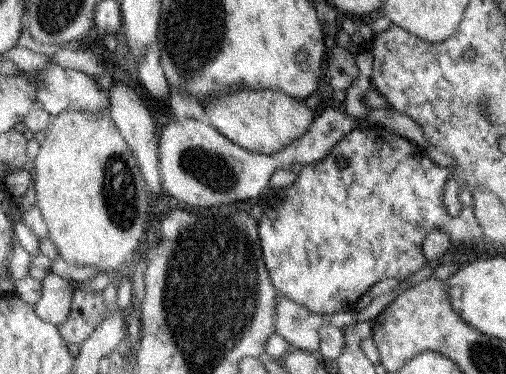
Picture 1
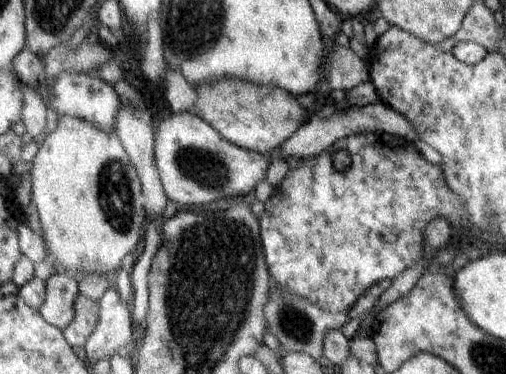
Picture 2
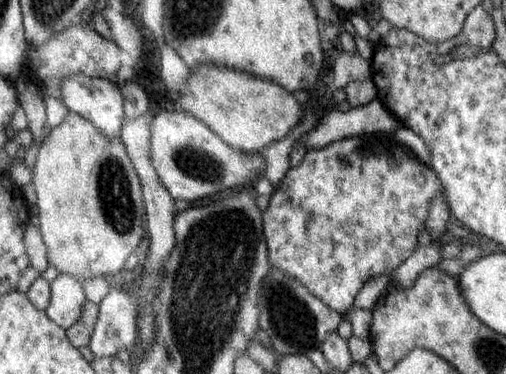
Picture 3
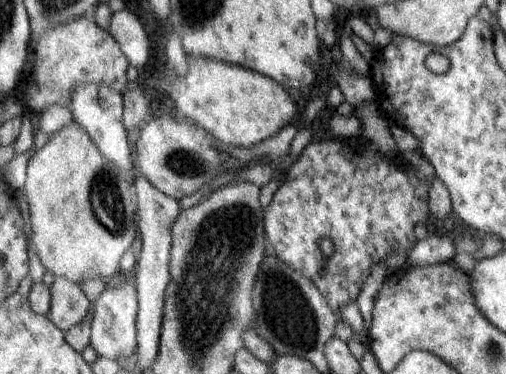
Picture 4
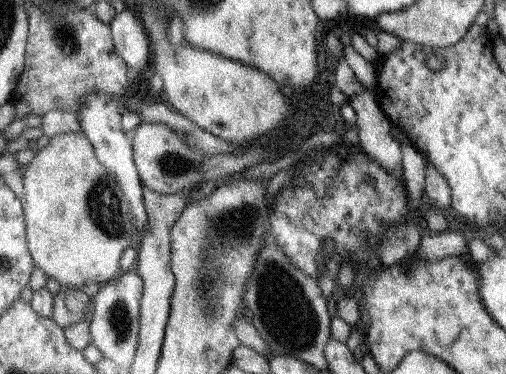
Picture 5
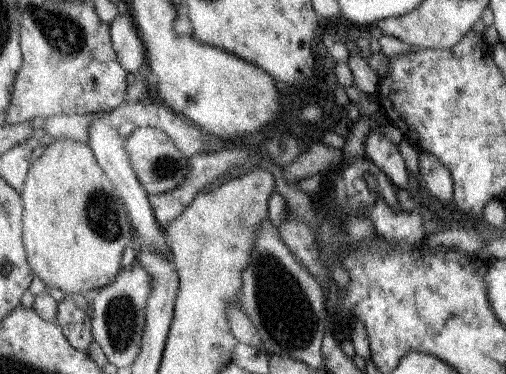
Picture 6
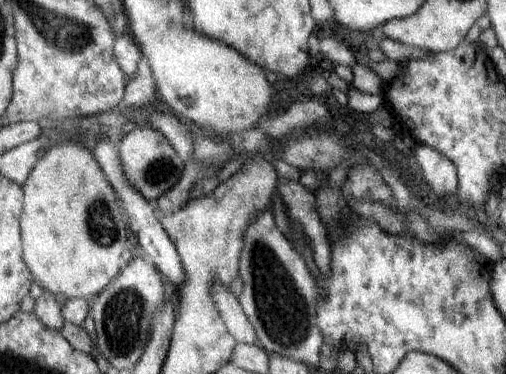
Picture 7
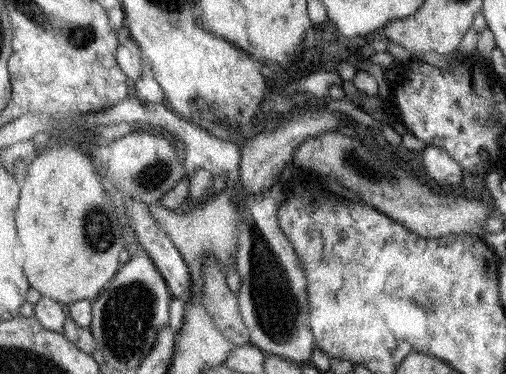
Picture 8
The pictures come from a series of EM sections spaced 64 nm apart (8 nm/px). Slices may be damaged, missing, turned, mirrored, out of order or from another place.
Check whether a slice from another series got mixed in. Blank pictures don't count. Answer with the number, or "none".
none

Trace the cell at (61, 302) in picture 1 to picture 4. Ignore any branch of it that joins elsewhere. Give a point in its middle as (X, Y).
(70, 306)

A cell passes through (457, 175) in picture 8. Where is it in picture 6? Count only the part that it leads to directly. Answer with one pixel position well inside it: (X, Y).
(439, 179)

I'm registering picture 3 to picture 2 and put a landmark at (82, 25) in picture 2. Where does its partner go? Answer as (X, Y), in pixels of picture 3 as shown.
(78, 24)

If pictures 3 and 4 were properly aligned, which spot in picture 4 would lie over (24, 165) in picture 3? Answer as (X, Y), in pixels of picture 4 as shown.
(18, 170)

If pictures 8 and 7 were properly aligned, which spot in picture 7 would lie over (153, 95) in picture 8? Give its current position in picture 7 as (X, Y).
(151, 95)

